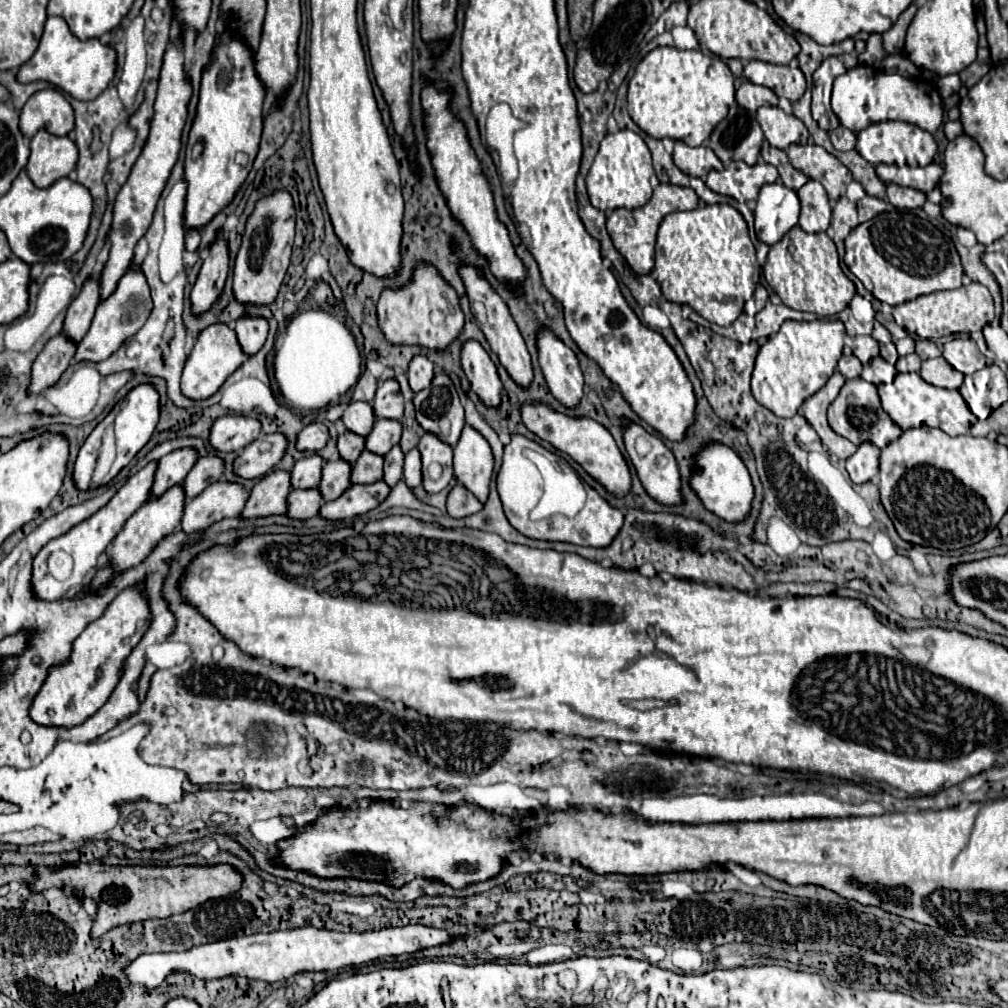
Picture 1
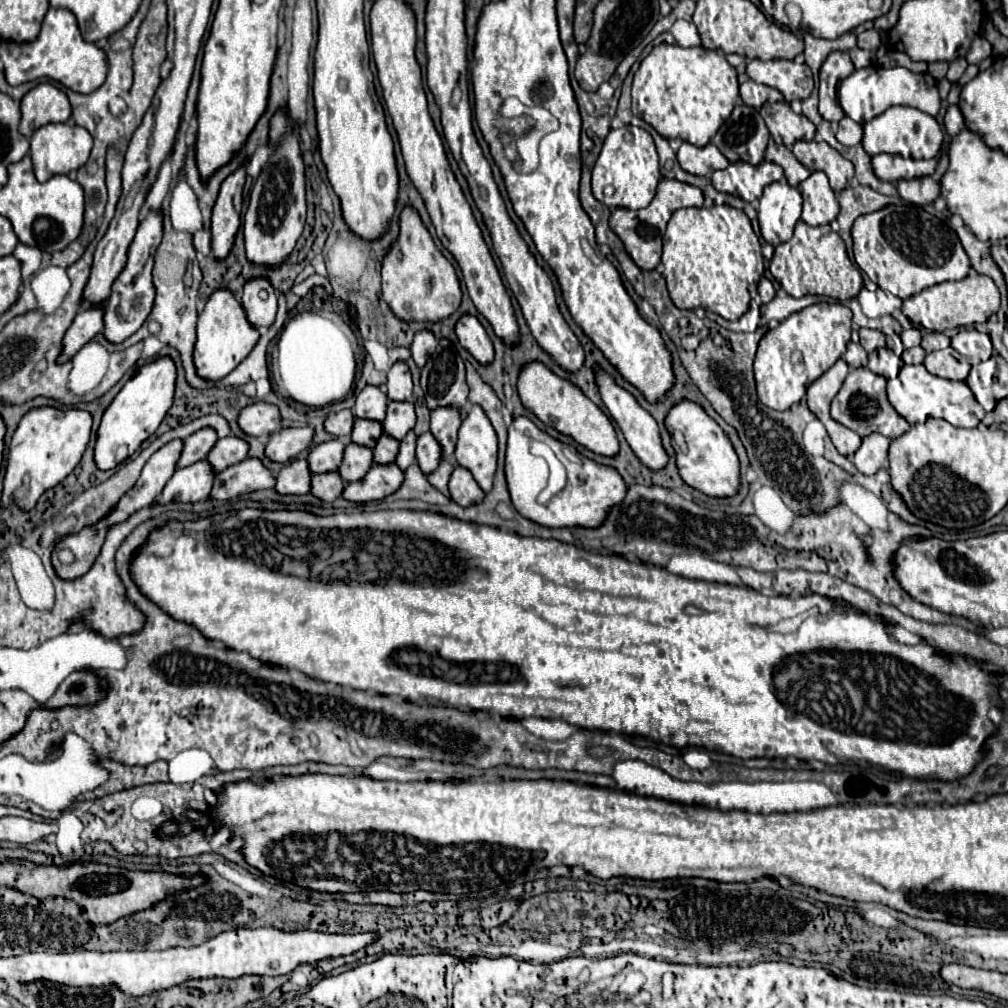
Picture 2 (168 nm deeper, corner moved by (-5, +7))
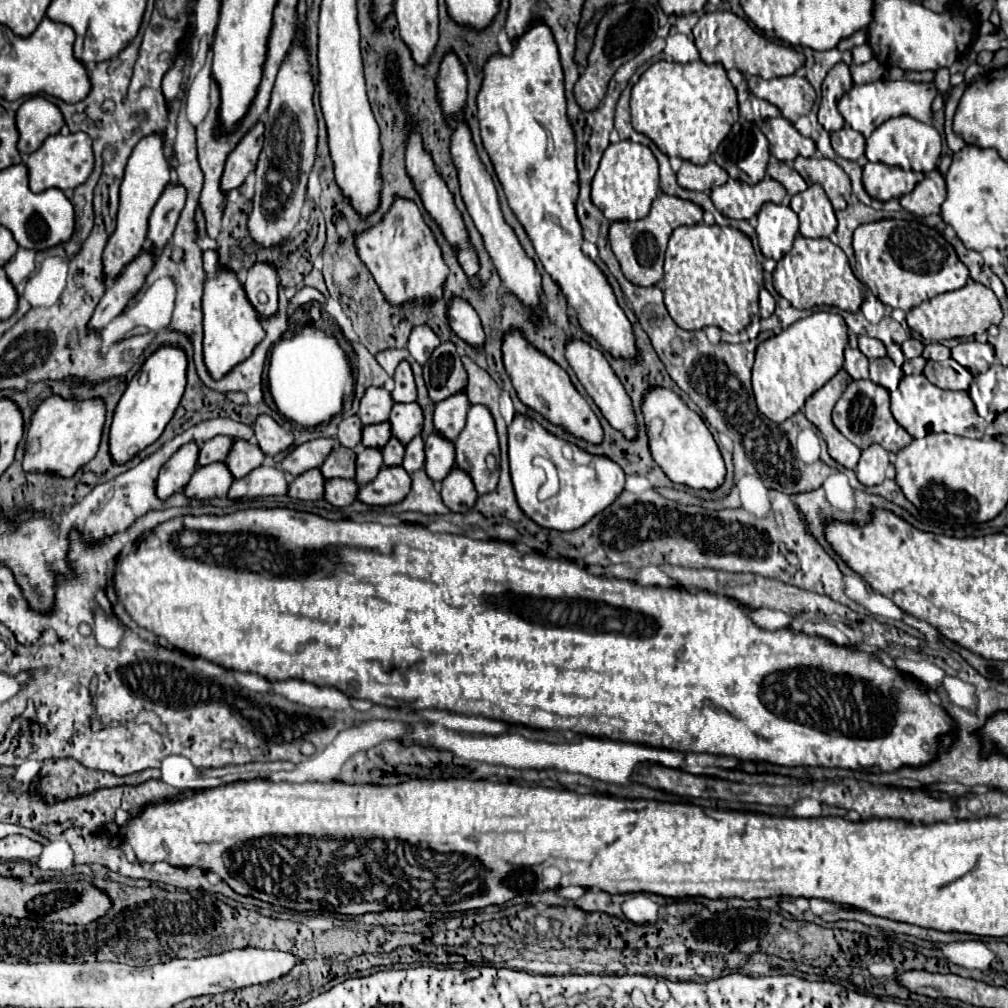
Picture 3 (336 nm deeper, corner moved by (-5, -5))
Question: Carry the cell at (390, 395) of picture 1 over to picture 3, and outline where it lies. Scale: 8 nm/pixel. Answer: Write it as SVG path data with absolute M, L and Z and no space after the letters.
M409 362L399 364L399 368L395 370L393 380L395 380L395 388L393 388L391 396L393 396L395 402L399 402L399 404L409 404L409 402L415 402L415 400L417 400L415 380L413 380L413 372L411 372Z

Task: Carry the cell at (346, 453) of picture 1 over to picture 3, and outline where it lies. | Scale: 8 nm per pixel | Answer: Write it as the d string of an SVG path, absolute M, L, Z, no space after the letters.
M387 422L383 424L373 424L373 426L365 426L363 428L363 440L361 444L367 448L377 448L381 450L387 444L387 434L389 434L391 426Z

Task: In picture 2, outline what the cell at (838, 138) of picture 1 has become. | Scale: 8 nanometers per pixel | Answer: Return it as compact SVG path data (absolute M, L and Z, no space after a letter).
M845 116L835 126L835 138L843 146L857 146L863 138L863 126L859 122L853 122L849 116Z

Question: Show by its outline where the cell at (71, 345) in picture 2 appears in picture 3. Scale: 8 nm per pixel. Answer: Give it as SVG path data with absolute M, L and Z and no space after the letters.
M143 248L141 254L123 270L123 274L107 288L107 292L99 300L89 320L89 330L101 332L113 318L117 318L125 310L127 302L143 286L145 276L151 270L153 262L155 262L155 256L147 256L147 248Z

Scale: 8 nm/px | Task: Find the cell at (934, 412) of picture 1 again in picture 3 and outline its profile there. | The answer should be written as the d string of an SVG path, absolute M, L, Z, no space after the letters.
M903 376L897 390L890 393L893 417L913 438L923 438L929 432L947 432L965 438L983 438L987 422L977 414L973 400L967 392L941 390L925 376Z

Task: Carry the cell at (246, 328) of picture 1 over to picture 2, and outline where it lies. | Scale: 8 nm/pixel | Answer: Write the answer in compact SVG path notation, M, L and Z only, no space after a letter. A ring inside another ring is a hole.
M251 278L245 282L243 286L243 296L241 296L241 304L247 312L249 322L255 328L269 328L275 320L275 312L277 312L277 296L275 290L271 286L271 282L267 278ZM265 288L269 292L267 300L259 298L259 290Z

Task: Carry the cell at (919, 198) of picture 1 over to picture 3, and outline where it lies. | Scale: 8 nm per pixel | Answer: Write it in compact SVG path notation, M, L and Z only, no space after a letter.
M937 170L929 172L925 180L915 186L913 192L899 198L901 206L915 216L939 214L943 200L945 200L945 180Z

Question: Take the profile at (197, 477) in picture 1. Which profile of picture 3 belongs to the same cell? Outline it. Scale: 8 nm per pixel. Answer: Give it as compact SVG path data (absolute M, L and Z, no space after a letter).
M237 440L225 458L225 466L229 468L233 478L241 478L247 472L251 472L253 468L261 466L263 458L265 458L265 454L261 452L259 446L251 446L245 440Z

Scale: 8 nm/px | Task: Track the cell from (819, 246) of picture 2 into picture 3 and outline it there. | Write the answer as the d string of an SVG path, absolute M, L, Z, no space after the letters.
M801 234L795 238L791 252L777 262L773 272L773 286L797 310L813 306L835 306L847 312L857 312L865 296L865 286L855 278L849 260L839 246L835 246L829 238L811 240Z

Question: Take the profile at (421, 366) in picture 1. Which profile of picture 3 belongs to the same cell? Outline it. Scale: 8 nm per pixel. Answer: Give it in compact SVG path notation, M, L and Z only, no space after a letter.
M417 326L413 328L411 336L409 336L409 344L407 344L407 350L411 354L411 358L417 362L417 364L425 364L429 360L429 356L433 354L433 350L439 346L439 338L435 336L435 332L431 328L423 328L423 326Z

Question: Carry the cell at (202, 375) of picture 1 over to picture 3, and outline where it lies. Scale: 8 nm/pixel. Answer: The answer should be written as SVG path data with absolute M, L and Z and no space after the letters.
M205 250L203 252L203 266L207 272L205 280L205 294L203 294L203 360L207 372L213 380L225 378L237 364L245 362L255 346L263 340L265 330L257 312L251 308L241 284L237 282L235 272L219 272L217 252Z

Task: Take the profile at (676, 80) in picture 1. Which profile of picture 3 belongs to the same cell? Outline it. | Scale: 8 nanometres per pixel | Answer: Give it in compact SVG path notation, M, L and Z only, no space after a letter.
M659 60L653 66L649 66L639 82L631 90L631 122L637 132L643 132L649 136L657 148L667 156L679 156L683 160L689 160L693 164L705 164L709 156L717 150L721 140L729 134L731 126L739 118L737 108L737 92L733 84L727 78L727 72L721 64L705 64L701 60L695 60L691 64L679 64L679 62L667 62Z

